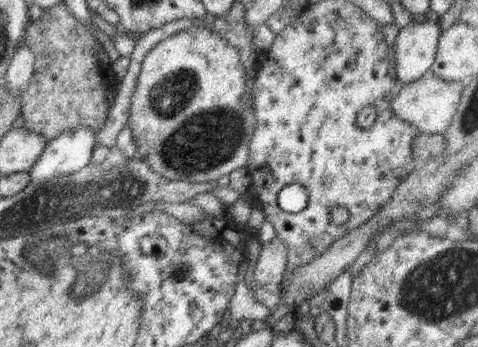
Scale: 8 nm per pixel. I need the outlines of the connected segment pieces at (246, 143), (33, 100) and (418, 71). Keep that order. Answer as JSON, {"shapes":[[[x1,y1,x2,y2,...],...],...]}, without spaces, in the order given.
{"shapes":[[[190,28,182,30,178,34,166,37,159,44,146,54,141,65,141,72,137,79,137,86,132,95,129,105,127,127,132,132,134,144,137,147,138,157,141,158,156,174,164,179,172,181,190,181,194,183,216,182,220,177,230,175,234,170,246,166,248,155,250,155,250,139,254,134,255,114,253,110,253,99,245,90,245,70,243,69,244,54,238,52,236,48,228,45,222,36,212,32,210,28]],[[60,2,42,11,38,20,30,21,26,27,22,43,34,54,35,66,32,81,28,89,21,94,20,113,24,117,24,126,30,132,36,132,44,140,52,140,61,132,76,128,90,128,96,132,105,126,111,105,106,101,107,86,104,72,104,60,109,59,104,46,95,39,85,24,74,17,70,8]],[[417,18,400,28,396,36,396,77,404,83,419,80,431,71,438,49,439,21]]]}

